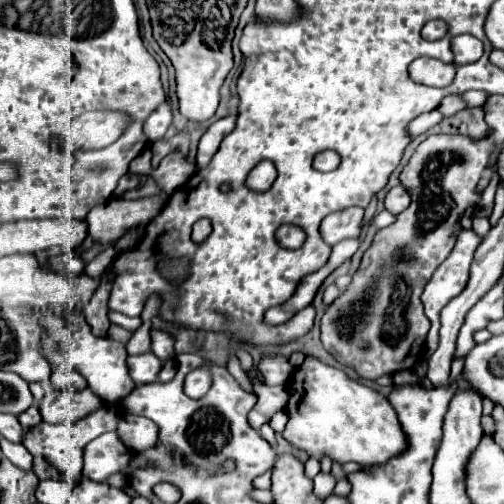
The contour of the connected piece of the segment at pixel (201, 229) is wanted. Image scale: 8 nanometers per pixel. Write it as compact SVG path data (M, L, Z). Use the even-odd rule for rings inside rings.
M203 218L198 220L192 227L191 238L196 243L202 243L212 232L212 225L209 219Z

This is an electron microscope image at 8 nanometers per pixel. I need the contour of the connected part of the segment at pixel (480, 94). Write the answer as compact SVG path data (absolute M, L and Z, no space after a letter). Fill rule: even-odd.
M466 91L460 97L468 103L468 107L482 107L488 99L488 93L486 91Z

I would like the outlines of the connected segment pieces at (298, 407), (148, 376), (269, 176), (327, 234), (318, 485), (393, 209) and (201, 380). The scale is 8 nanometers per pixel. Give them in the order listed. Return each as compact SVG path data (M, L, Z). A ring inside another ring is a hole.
M306 357L304 365L294 371L288 383L290 403L286 407L290 421L284 437L312 457L328 453L332 461L356 461L364 467L374 467L398 457L406 449L406 435L394 407L386 397L346 377L344 371L328 367L314 357Z
M144 353L136 357L128 357L128 367L134 383L144 385L144 383L154 383L158 379L162 363L154 353Z
M262 163L262 165L256 165L250 175L248 175L248 187L250 189L256 189L256 191L266 191L276 179L276 169L272 163Z
M348 207L338 213L330 213L322 225L320 225L320 235L328 245L336 245L338 241L344 239L358 239L362 229L362 217L364 209L362 207Z
M318 473L314 477L314 493L320 497L320 499L326 499L332 491L334 491L334 485L336 485L336 479L332 473Z
M398 185L398 187L394 187L394 189L388 191L384 205L386 205L386 209L390 213L398 215L398 213L402 213L410 205L410 195L408 195L408 191L402 185Z
M200 367L186 376L184 381L184 393L192 399L200 399L210 391L212 385L212 377L210 377L210 369L208 367Z

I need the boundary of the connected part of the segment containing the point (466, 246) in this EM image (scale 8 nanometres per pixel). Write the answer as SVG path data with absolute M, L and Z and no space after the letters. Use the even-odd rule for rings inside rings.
M462 231L458 235L458 241L456 241L456 247L454 251L450 253L450 257L434 271L432 279L428 281L426 285L426 291L422 293L422 303L424 303L424 309L426 309L426 317L430 319L432 327L430 327L430 333L428 333L428 341L426 341L426 357L434 353L434 349L438 347L438 329L440 329L440 311L448 305L448 301L452 297L456 297L458 293L462 293L462 289L466 287L466 277L470 277L470 263L474 259L474 249L482 243L482 237L478 237L474 231Z

